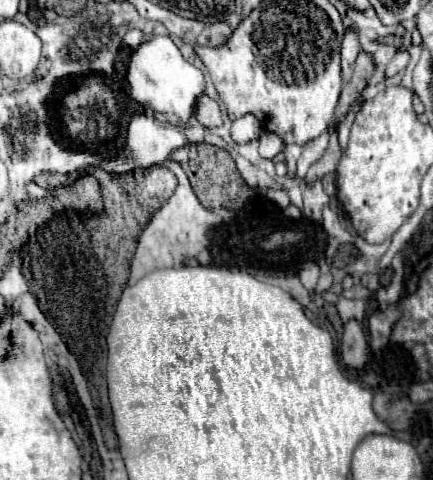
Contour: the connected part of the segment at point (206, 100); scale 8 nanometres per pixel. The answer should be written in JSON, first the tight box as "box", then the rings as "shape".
{"box":[195,94,223,128],"shape":[[[203,94],[197,100],[197,114],[195,114],[195,118],[199,120],[199,124],[203,124],[207,128],[221,126],[223,118],[221,118],[221,106],[219,106],[219,102],[215,102],[213,98]]]}

